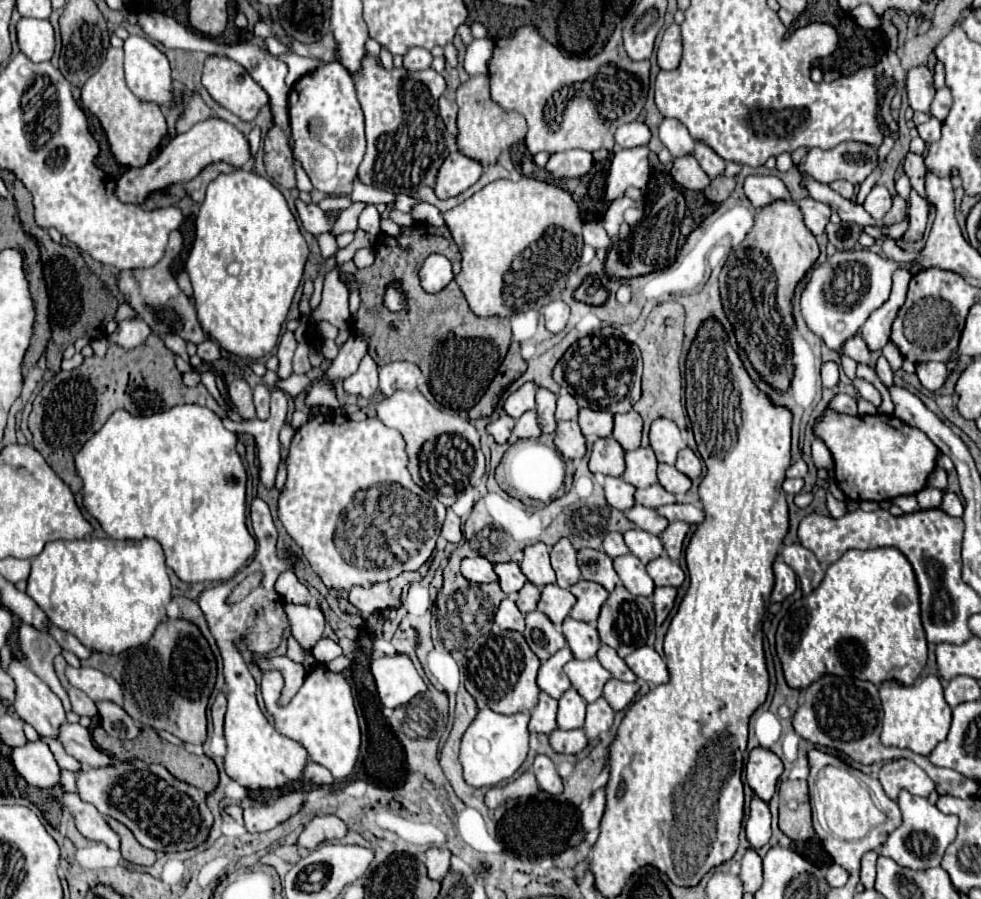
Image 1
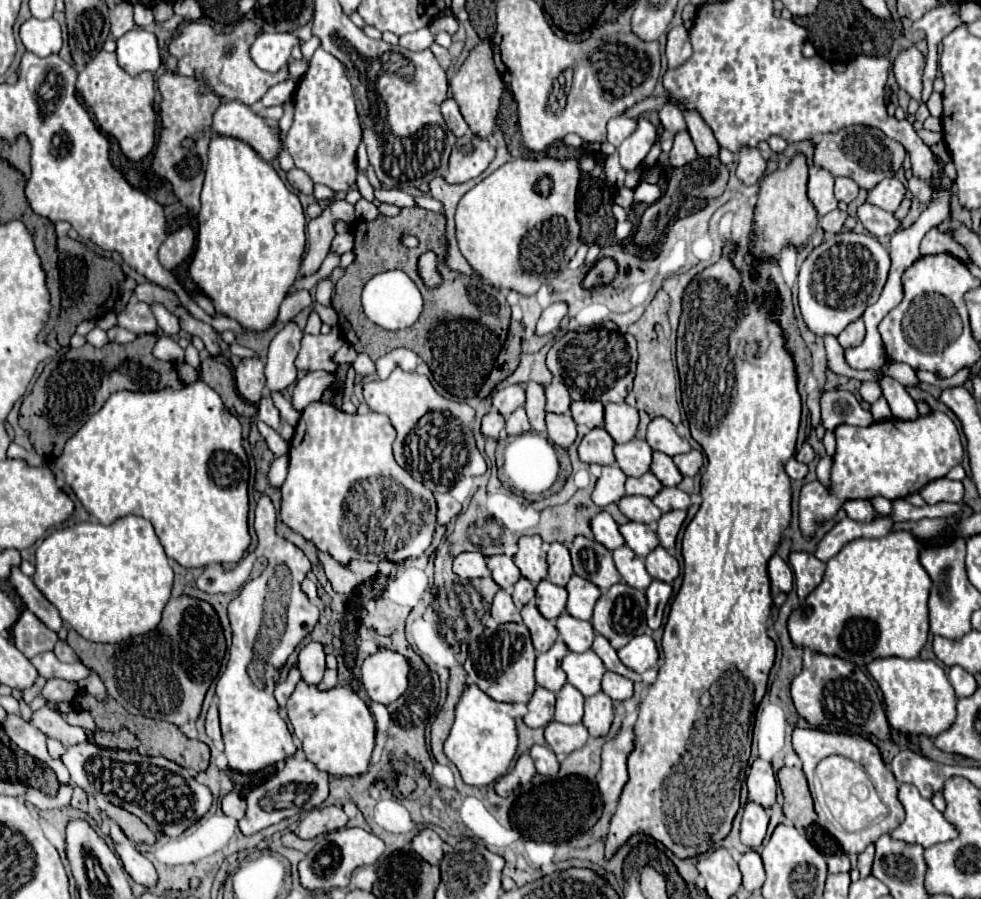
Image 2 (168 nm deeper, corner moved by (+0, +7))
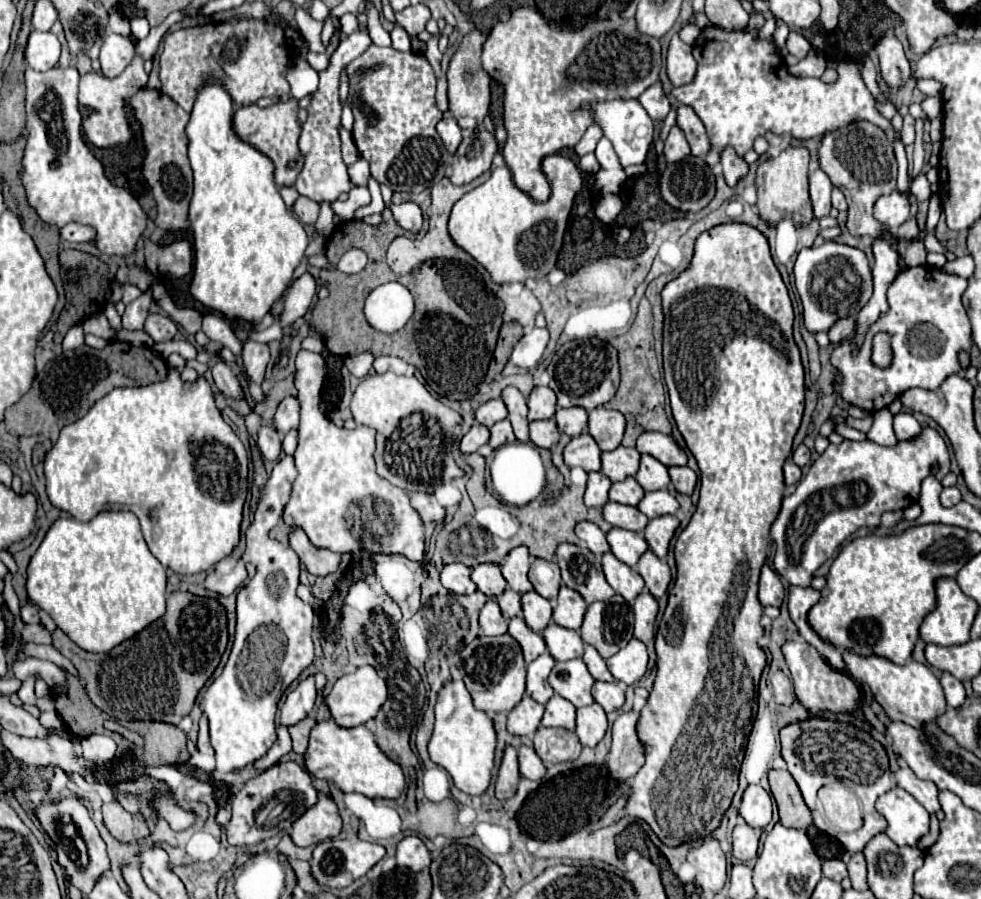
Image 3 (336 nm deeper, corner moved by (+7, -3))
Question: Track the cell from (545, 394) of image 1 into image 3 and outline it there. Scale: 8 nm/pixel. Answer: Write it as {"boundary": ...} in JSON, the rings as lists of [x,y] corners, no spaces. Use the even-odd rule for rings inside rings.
{"boundary":[[[507,386],[501,394],[507,410],[509,410],[509,420],[513,424],[515,436],[521,442],[529,442],[529,420],[527,420],[527,398],[515,390],[515,386]]]}

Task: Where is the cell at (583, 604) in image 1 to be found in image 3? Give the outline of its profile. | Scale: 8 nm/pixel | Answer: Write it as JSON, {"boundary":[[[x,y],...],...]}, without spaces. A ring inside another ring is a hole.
{"boundary":[[[561,586],[553,608],[553,620],[563,628],[579,630],[585,610],[587,610],[587,602],[583,602],[583,596],[567,586]]]}

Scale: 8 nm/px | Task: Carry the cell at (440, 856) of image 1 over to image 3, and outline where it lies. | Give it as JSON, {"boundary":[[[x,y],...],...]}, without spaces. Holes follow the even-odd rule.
{"boundary":[[[407,836],[397,844],[397,864],[413,872],[429,868],[431,854],[419,836]]]}

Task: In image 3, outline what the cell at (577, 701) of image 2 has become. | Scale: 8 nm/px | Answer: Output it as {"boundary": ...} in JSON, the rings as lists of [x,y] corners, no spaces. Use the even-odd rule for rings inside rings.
{"boundary":[[[555,694],[545,706],[545,716],[543,716],[541,724],[547,728],[573,730],[575,728],[575,706]]]}

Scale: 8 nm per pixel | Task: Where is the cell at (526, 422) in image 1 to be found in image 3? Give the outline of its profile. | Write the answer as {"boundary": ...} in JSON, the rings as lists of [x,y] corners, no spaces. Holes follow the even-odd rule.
{"boundary":[[[507,418],[491,426],[491,440],[489,440],[491,448],[499,448],[499,446],[503,446],[507,442],[515,442],[515,440],[517,438],[515,438],[515,434],[511,430],[511,422],[507,422]]]}

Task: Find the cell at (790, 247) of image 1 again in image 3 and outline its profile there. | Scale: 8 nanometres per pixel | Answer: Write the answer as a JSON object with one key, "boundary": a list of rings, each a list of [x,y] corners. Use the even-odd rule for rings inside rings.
{"boundary":[[[801,146],[785,148],[777,158],[771,158],[757,168],[757,208],[759,216],[775,228],[779,220],[789,218],[797,226],[807,226],[813,218],[813,208],[807,190],[807,166],[809,166],[809,152]]]}

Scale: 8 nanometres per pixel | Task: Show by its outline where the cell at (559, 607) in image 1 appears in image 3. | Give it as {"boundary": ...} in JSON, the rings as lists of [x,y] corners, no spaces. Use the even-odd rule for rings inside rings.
{"boundary":[[[531,590],[521,596],[521,606],[527,626],[535,632],[543,632],[545,626],[551,622],[551,612],[553,612],[551,602],[539,596],[535,590]]]}

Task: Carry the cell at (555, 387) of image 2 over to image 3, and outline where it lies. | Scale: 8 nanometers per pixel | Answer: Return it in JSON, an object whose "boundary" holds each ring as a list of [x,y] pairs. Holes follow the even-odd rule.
{"boundary":[[[537,386],[529,394],[529,420],[551,420],[557,412],[557,396],[547,386]]]}

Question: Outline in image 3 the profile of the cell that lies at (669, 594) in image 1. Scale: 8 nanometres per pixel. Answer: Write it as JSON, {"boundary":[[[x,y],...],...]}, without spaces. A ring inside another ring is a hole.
{"boundary":[[[643,590],[635,604],[633,604],[633,612],[635,612],[635,638],[639,638],[641,642],[649,642],[655,636],[655,616],[657,616],[657,600],[651,596],[649,590]]]}

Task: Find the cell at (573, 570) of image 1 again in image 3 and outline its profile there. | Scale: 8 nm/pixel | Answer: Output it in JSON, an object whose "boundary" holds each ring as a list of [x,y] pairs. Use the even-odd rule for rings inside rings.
{"boundary":[[[535,558],[531,562],[529,580],[531,580],[535,592],[539,592],[543,598],[553,602],[559,594],[559,588],[561,588],[561,570],[555,562]]]}

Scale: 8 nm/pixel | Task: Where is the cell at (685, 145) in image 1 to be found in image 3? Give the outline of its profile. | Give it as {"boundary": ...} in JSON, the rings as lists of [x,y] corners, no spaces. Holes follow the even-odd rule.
{"boundary":[[[655,82],[651,88],[647,88],[647,90],[639,96],[639,102],[641,102],[641,106],[647,110],[647,114],[649,114],[653,120],[665,120],[667,114],[669,114],[669,110],[671,110],[671,104],[669,104],[667,96],[663,94],[659,82]]]}

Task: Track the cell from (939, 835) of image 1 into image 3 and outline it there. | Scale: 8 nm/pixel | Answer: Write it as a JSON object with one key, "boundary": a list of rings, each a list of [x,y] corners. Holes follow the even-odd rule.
{"boundary":[[[893,786],[889,792],[879,796],[875,808],[889,822],[885,834],[897,846],[915,848],[919,840],[929,834],[929,812],[899,786]]]}

